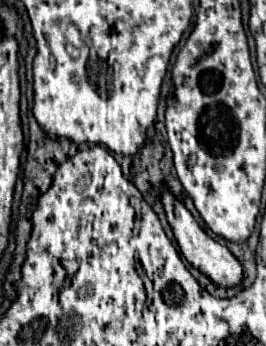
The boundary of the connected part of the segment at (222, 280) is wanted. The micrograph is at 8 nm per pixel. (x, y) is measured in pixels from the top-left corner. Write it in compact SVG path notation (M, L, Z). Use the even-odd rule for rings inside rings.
M164 191L162 193L162 203L164 203L164 211L166 211L166 219L172 227L172 233L178 241L178 247L182 251L182 255L186 257L186 261L198 269L202 275L206 275L214 285L226 289L226 287L236 287L242 283L244 279L244 271L242 271L242 265L238 263L238 259L228 251L226 245L220 245L216 243L212 237L208 237L204 233L204 229L196 223L196 219L192 217L192 213L176 199L172 197L170 191Z

